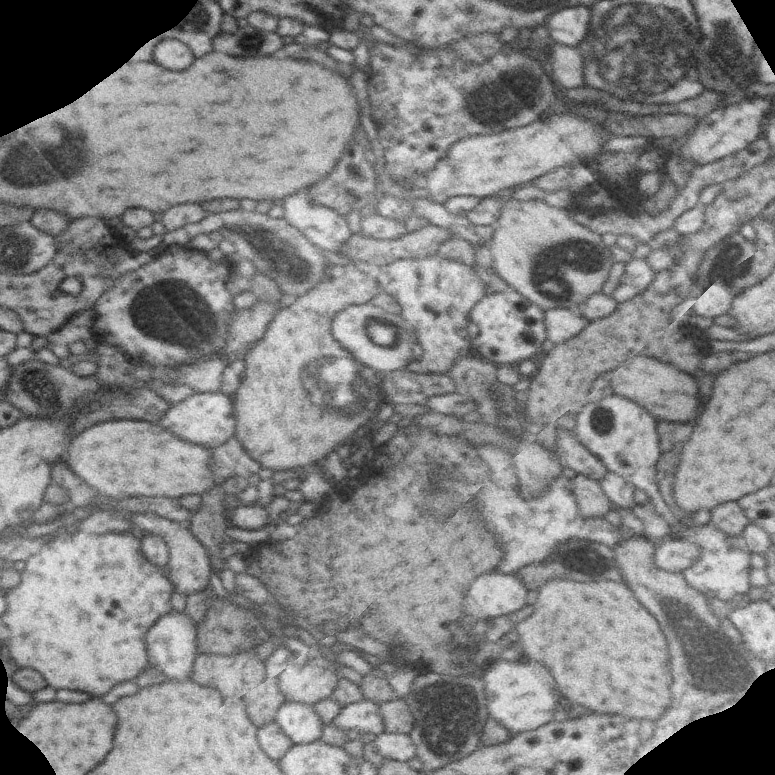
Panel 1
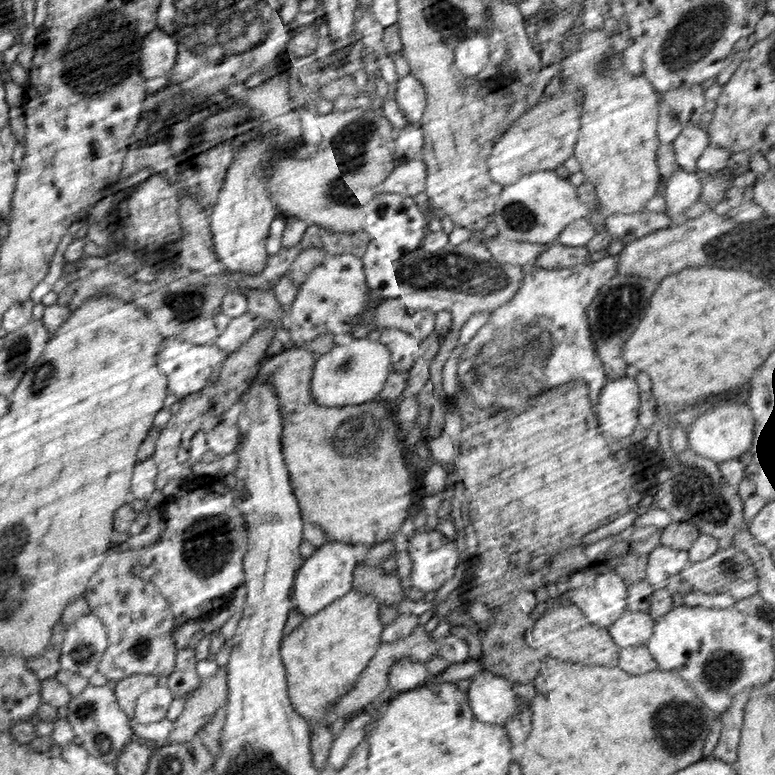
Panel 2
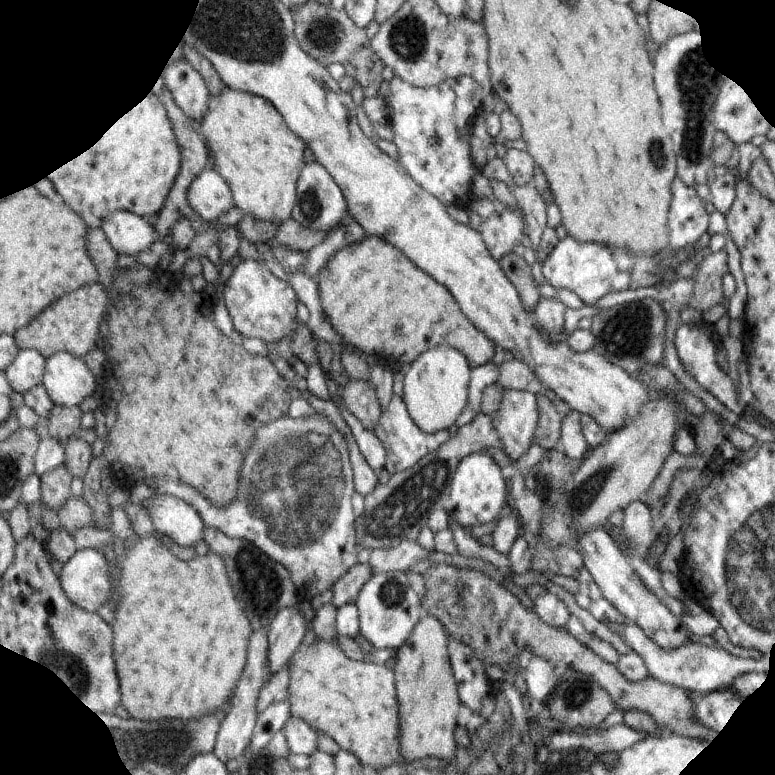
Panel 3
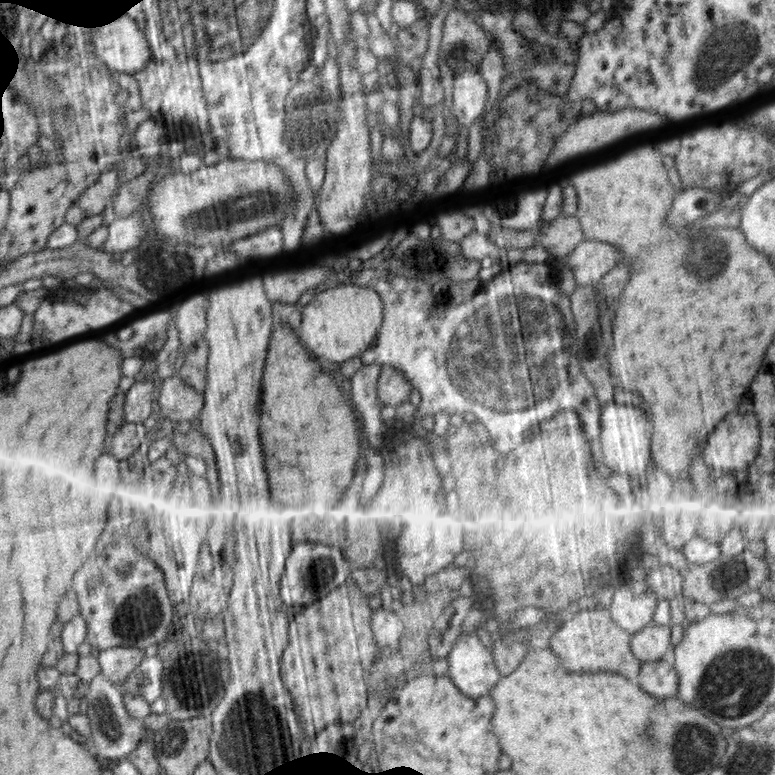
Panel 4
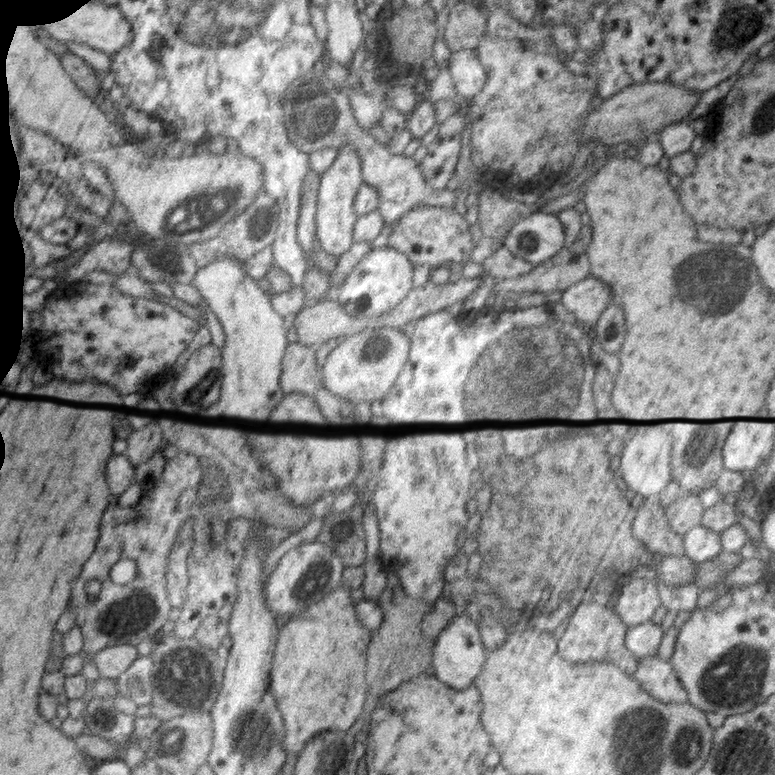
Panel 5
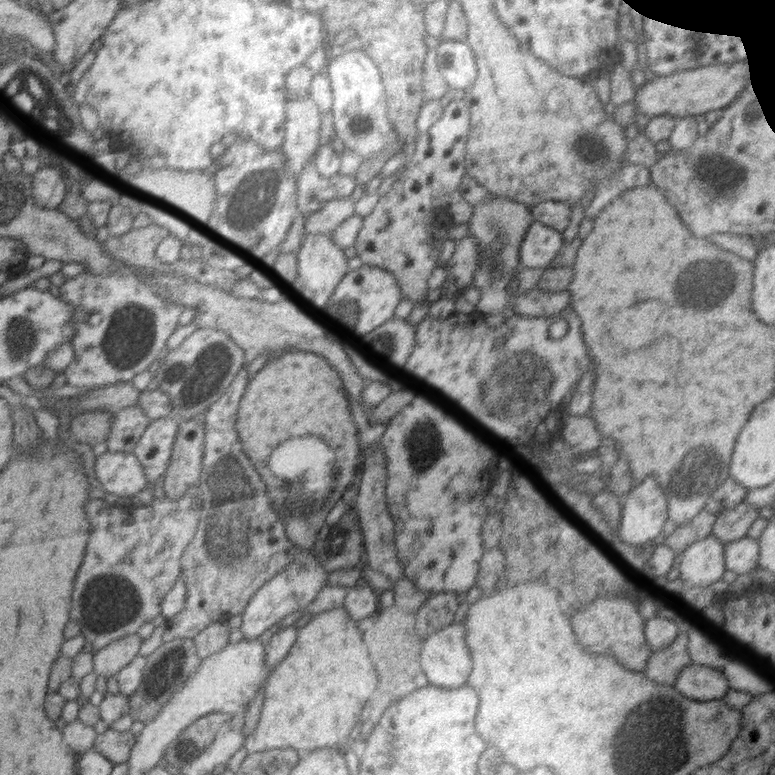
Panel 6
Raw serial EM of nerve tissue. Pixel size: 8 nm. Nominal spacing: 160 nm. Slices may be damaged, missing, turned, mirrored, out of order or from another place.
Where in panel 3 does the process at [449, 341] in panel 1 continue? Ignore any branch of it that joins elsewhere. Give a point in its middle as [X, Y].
[514, 421]

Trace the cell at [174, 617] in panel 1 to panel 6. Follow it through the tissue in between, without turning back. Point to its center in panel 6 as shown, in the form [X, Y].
[445, 660]

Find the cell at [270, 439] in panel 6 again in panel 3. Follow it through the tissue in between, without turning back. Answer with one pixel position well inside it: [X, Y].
[375, 300]

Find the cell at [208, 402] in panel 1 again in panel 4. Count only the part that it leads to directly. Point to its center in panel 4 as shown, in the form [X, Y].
[312, 570]

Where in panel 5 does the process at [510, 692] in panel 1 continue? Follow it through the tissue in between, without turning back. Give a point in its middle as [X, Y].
[751, 442]

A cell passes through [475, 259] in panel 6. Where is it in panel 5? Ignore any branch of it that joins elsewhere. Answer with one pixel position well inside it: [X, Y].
[505, 265]

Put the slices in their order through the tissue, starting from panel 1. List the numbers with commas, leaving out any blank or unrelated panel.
1, 2, 3, 4, 5, 6

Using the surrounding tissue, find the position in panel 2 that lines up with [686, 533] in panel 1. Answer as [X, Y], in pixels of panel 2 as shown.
[659, 199]

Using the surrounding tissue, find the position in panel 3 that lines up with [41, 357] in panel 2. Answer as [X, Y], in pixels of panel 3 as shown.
[679, 182]

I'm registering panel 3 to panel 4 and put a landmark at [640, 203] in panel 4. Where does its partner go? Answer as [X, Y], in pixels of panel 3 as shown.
[298, 688]

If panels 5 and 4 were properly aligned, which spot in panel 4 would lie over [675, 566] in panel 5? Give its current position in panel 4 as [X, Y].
[680, 571]

